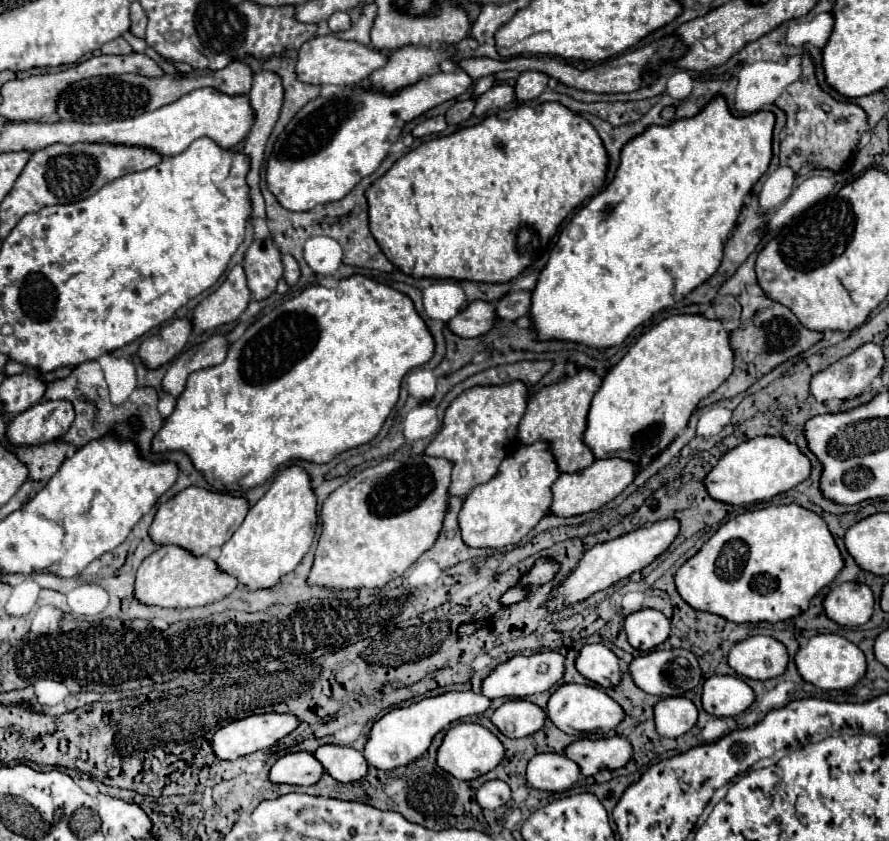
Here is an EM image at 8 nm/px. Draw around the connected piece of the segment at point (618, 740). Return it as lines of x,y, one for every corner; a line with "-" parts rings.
611,736
601,740
585,738
567,746
565,754
581,766
581,772
585,776
593,776
599,770
623,768
633,756
633,746
623,736

